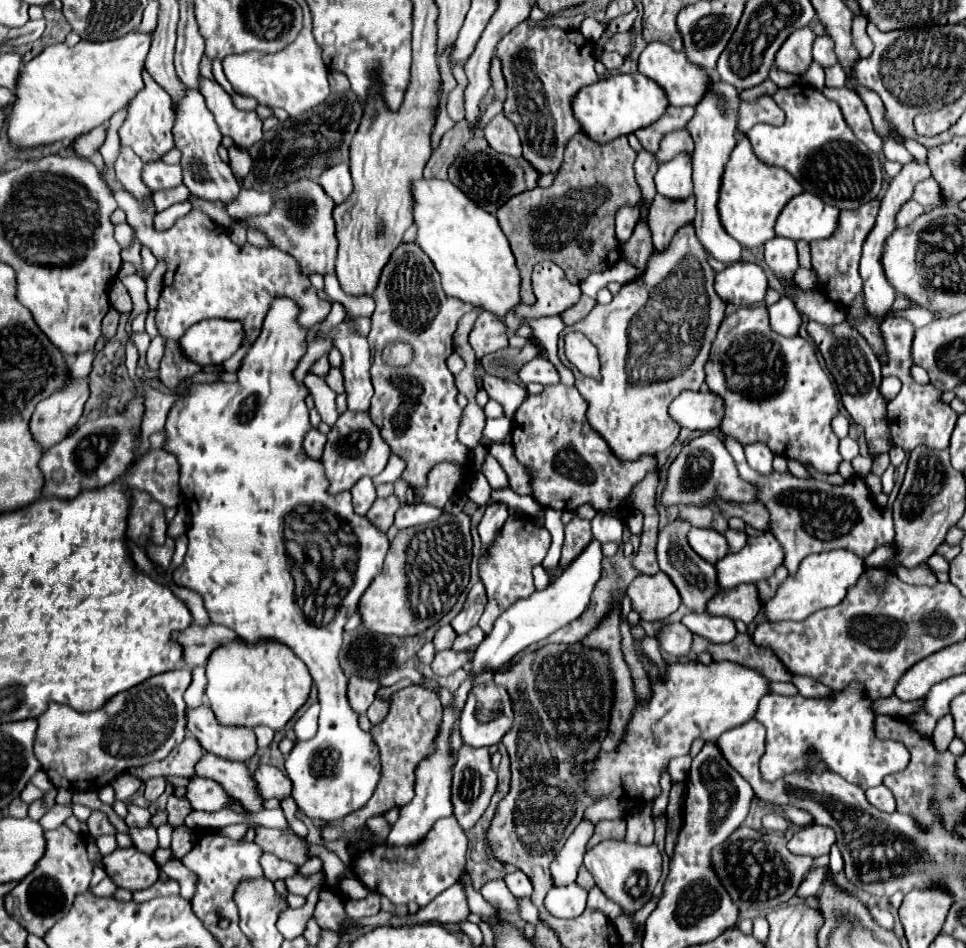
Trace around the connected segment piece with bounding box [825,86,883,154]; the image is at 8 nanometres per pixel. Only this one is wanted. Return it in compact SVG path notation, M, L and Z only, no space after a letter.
M847 86L825 88L825 92L829 94L829 100L835 100L841 106L841 112L843 112L847 124L851 126L851 130L855 130L855 136L859 136L859 140L863 140L863 144L867 144L873 152L879 154L883 150L883 140L875 132L863 100L859 100L859 96Z

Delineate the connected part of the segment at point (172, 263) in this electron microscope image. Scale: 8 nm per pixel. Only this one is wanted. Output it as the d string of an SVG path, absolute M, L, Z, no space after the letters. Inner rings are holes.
M125 188L113 190L113 196L119 208L125 210L127 222L135 228L141 246L147 246L155 258L167 262L155 320L161 336L183 336L193 324L208 318L231 318L243 322L243 328L247 328L247 342L253 342L255 336L259 336L263 316L275 296L291 296L301 308L299 323L308 329L322 322L331 312L331 302L317 294L309 276L301 272L299 262L293 256L277 248L255 248L251 244L237 248L223 226L195 208L181 216L169 230L157 232L153 228L153 202L139 202ZM249 302L255 304L255 312L253 306L251 312L247 312Z

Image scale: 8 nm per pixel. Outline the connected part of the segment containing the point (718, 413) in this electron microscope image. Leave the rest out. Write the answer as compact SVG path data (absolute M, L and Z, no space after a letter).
M683 392L683 396L673 400L669 412L681 428L711 432L719 428L725 414L725 404L723 398L713 392Z

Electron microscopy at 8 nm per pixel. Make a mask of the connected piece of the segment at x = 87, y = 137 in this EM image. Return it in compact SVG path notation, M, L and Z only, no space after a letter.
M99 126L99 128L83 134L79 140L75 140L75 142L73 142L73 148L75 148L75 152L77 152L79 156L89 158L93 152L97 152L97 150L101 148L103 140L105 140L105 128Z

